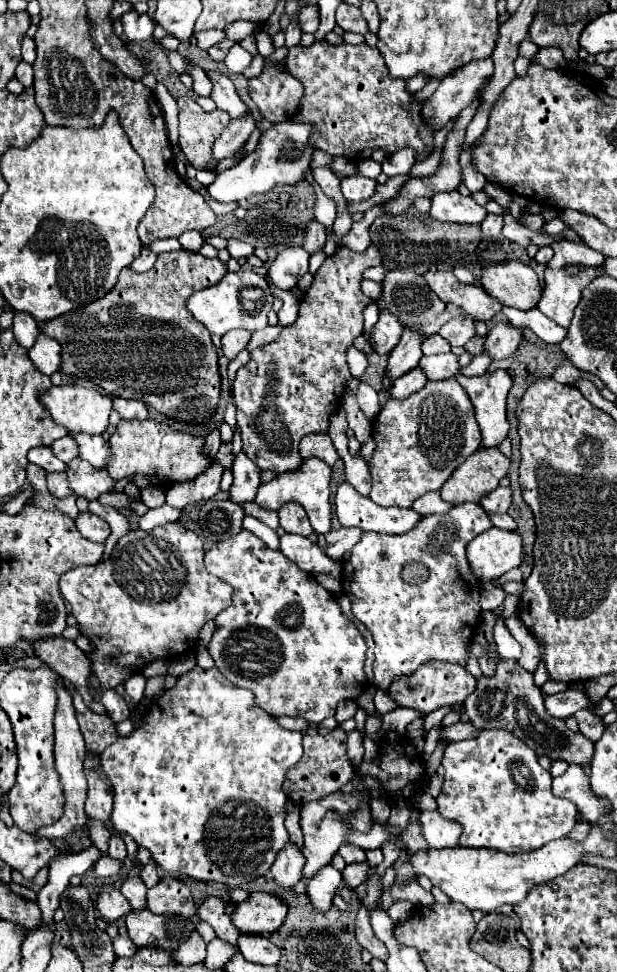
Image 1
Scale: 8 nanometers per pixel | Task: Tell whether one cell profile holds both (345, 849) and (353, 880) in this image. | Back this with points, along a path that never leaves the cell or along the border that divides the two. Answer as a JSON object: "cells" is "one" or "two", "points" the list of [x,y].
{"cells":"two","points":[[347,865],[353,863],[362,863],[366,861]]}

